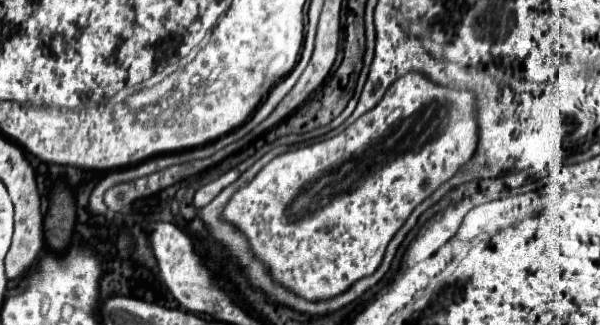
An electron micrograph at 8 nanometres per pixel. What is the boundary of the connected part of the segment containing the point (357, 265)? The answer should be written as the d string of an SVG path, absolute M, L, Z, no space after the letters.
M410 73L392 83L384 99L340 135L272 159L246 187L232 195L222 217L250 239L254 253L270 267L276 281L306 299L328 299L374 273L374 267L384 257L384 247L412 209L474 155L476 141L474 95L470 91L438 87L424 75Z

